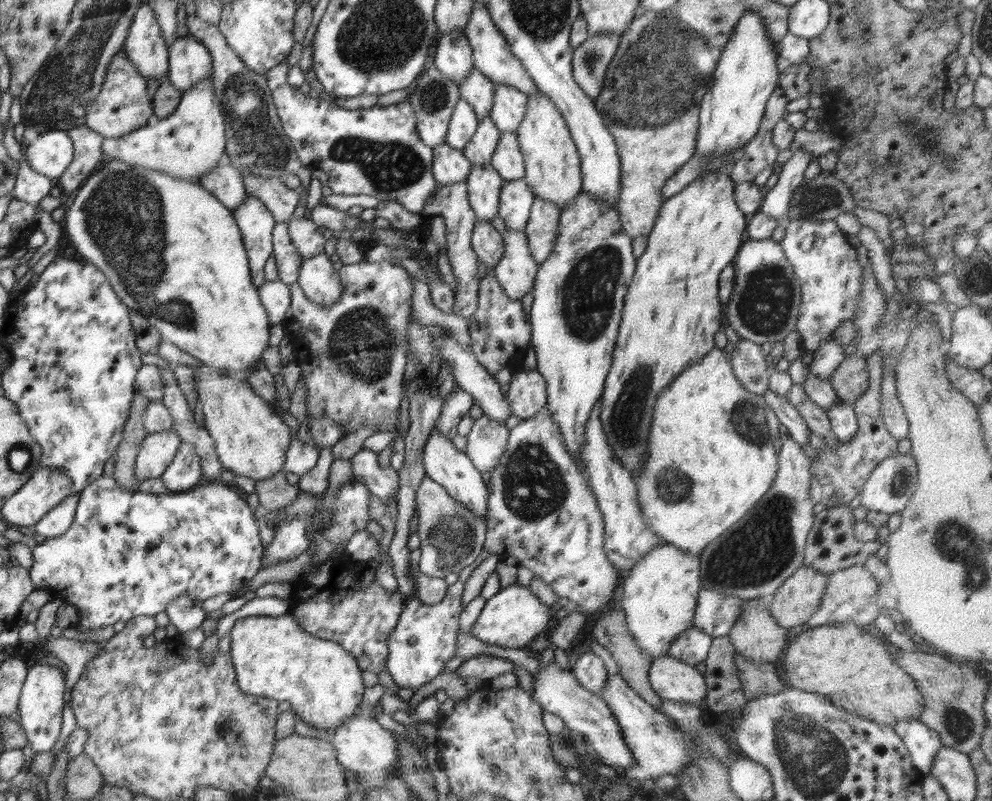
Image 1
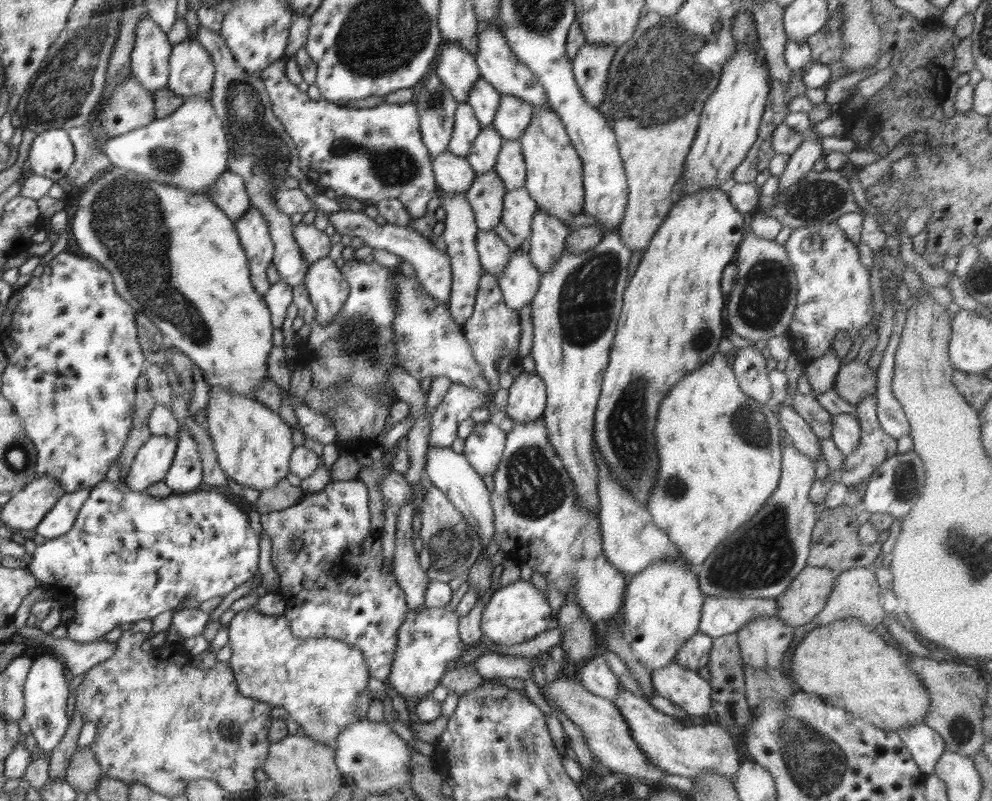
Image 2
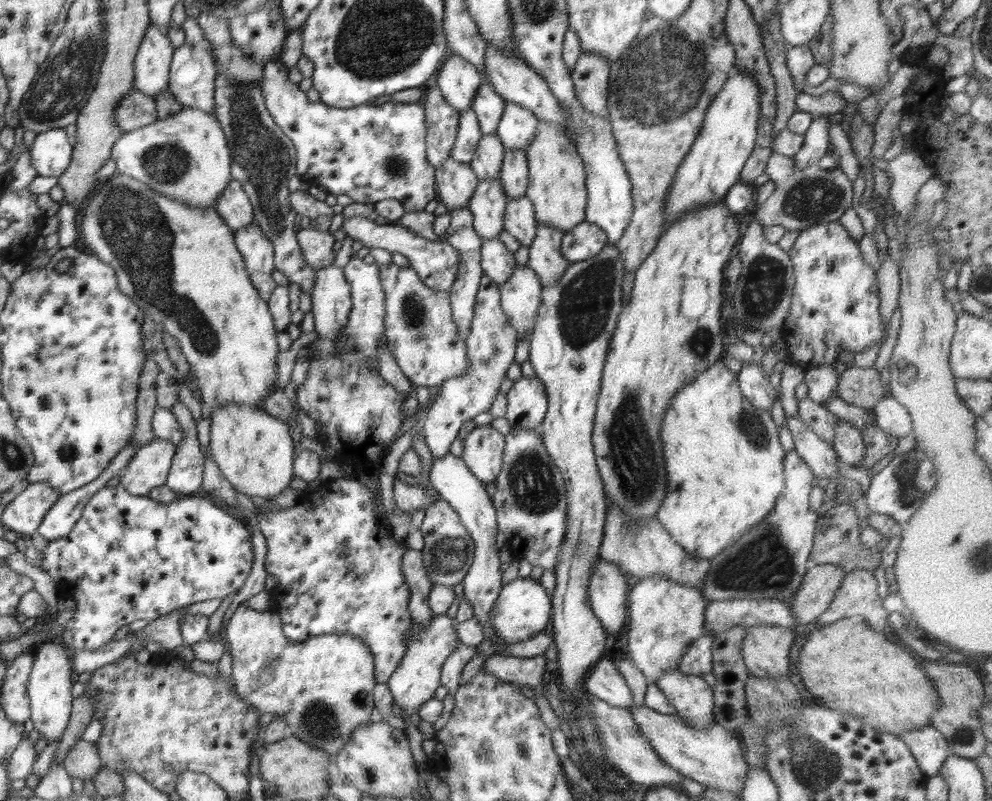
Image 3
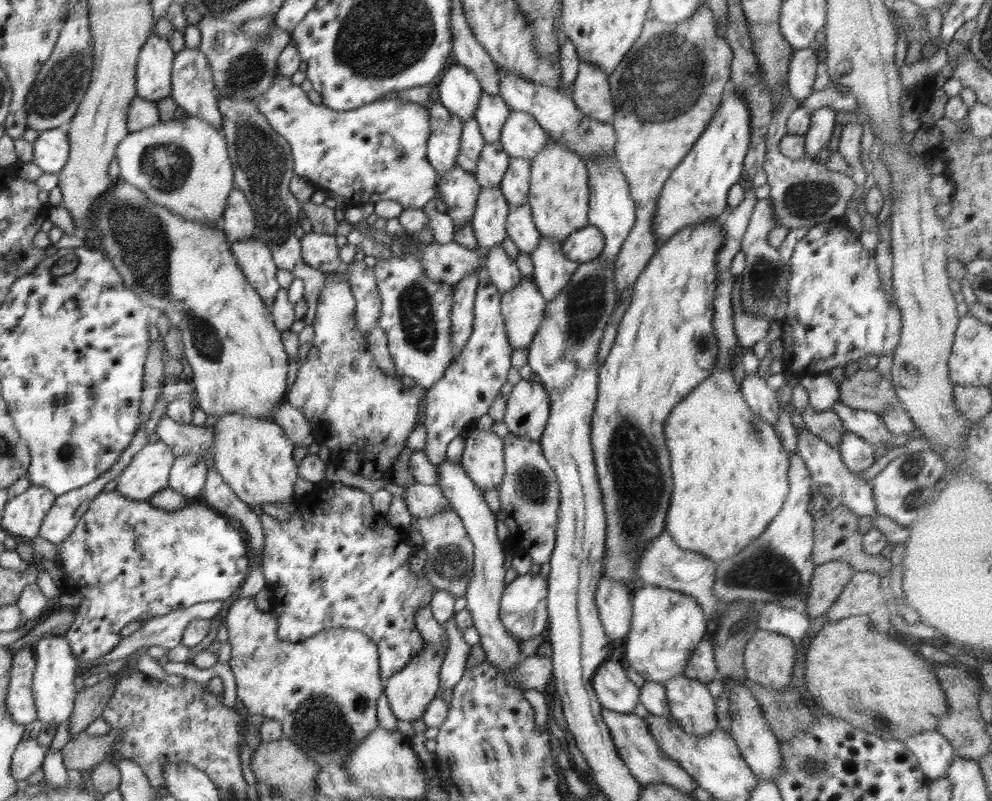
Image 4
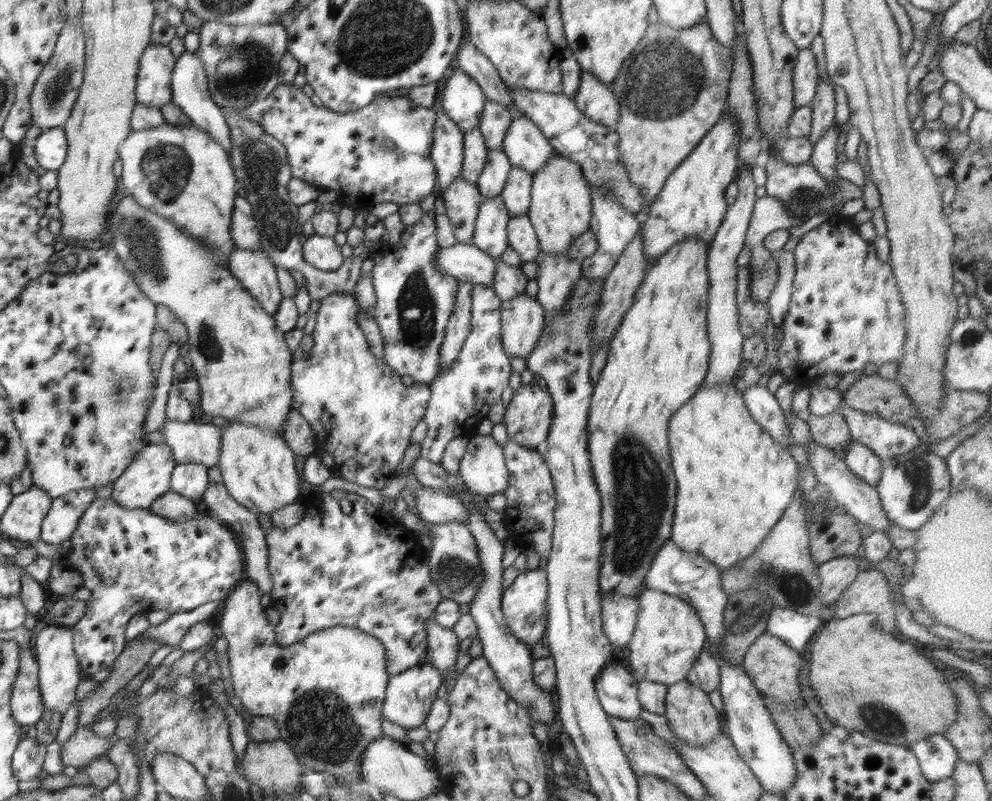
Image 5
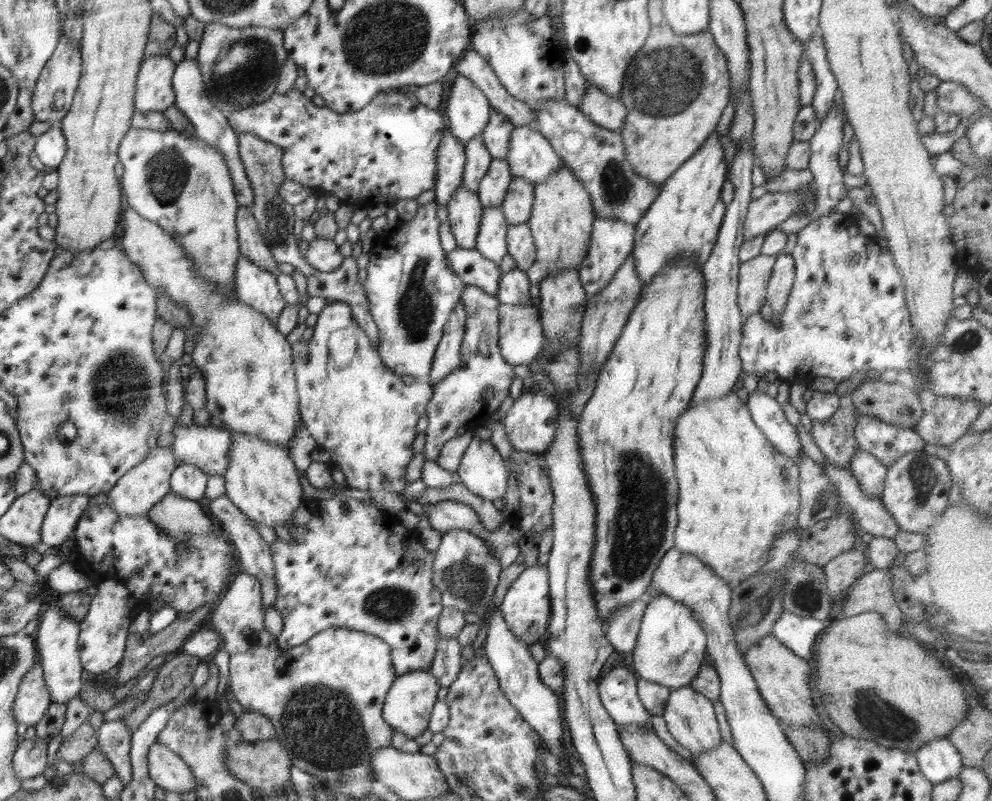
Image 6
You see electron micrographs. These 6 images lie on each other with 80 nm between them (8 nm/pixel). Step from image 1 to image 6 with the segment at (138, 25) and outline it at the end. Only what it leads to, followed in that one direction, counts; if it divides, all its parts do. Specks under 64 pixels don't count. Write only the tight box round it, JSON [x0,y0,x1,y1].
[135,55,176,112]

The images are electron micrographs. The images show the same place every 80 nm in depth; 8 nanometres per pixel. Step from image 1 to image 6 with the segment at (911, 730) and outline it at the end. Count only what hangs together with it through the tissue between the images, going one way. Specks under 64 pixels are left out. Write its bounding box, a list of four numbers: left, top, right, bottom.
[915,737,963,785]

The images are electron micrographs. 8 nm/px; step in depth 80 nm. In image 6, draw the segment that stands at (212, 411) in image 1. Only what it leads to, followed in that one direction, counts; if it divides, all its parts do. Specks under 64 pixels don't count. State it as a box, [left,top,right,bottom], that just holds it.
[224,432,306,528]

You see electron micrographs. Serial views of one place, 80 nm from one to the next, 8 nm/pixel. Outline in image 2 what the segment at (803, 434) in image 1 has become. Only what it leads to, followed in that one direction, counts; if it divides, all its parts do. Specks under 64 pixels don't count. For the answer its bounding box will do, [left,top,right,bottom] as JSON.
[778,403,823,462]

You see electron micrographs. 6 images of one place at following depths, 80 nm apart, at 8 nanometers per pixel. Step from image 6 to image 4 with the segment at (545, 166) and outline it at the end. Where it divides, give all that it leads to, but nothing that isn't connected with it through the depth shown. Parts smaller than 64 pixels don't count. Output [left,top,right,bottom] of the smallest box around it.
[500,110,546,161]

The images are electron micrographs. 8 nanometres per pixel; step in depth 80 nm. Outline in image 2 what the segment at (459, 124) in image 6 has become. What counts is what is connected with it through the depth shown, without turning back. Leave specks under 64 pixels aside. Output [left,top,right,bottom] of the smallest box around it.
[435,41,481,103]

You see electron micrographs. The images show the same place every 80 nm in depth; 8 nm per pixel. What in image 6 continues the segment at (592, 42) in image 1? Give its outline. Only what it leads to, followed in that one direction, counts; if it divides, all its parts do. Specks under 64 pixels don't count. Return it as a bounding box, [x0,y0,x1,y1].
[578,84,627,131]

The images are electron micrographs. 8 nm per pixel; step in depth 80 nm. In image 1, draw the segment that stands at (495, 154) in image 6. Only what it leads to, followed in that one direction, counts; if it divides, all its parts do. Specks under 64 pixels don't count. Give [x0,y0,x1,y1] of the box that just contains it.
[459,69,495,120]

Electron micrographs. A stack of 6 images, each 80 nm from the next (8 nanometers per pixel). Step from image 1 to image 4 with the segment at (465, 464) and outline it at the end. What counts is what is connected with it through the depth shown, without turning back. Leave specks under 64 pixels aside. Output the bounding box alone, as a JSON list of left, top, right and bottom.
[436,460,523,670]

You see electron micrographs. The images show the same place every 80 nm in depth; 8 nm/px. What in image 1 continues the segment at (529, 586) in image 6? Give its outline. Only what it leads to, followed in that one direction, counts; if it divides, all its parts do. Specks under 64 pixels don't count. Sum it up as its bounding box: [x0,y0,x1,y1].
[470,583,556,649]

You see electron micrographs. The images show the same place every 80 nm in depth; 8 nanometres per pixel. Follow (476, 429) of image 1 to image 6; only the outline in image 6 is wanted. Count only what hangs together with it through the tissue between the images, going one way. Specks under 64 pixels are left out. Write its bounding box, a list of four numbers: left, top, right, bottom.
[456,436,509,502]

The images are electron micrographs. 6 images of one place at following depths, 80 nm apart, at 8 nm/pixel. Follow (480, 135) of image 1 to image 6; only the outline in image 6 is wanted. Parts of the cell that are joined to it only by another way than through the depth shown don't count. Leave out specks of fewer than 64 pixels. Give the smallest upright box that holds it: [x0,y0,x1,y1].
[477,158,512,208]

